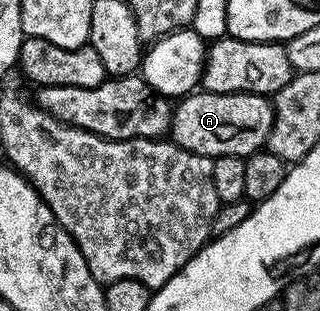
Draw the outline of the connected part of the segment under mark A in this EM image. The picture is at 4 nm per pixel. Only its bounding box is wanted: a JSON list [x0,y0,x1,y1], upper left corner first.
[169,92,274,159]

